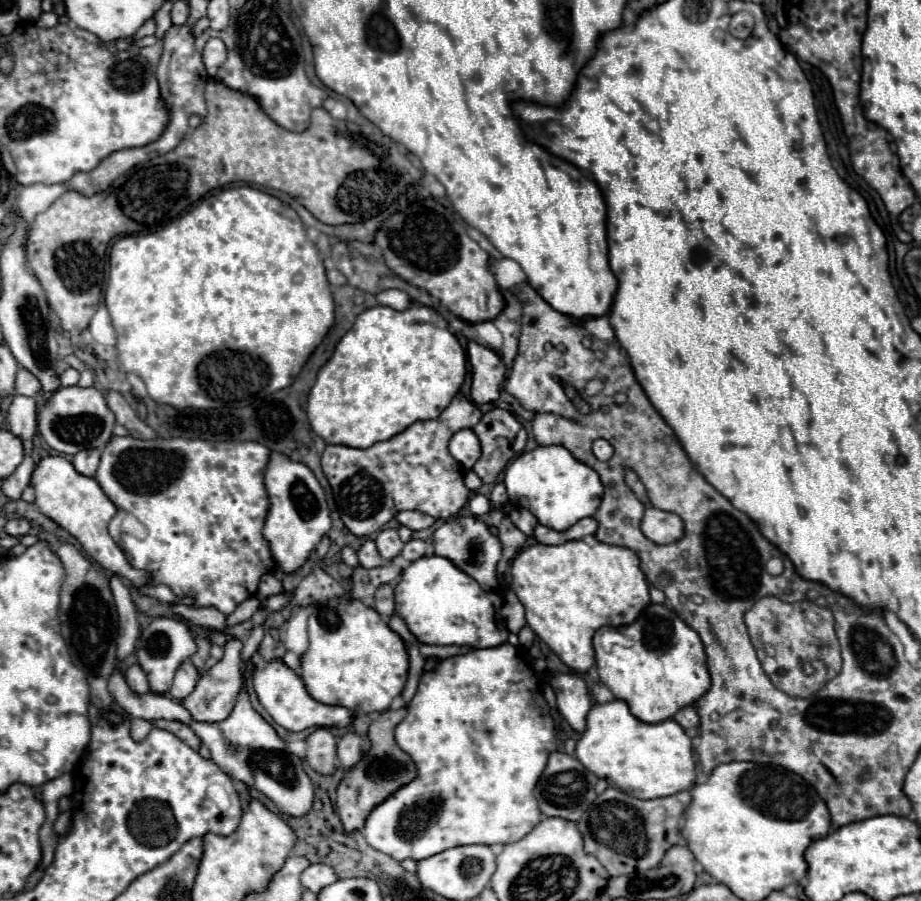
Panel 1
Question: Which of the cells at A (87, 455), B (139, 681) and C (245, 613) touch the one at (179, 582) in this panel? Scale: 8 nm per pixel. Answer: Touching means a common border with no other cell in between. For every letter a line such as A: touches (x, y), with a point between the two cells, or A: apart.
A: touches (98, 463)
B: apart
C: touches (239, 604)

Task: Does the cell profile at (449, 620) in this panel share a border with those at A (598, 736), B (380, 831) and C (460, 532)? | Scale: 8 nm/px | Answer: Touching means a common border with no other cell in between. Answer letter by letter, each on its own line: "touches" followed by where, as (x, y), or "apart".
A: apart
B: touches (488, 647)
C: touches (464, 572)

